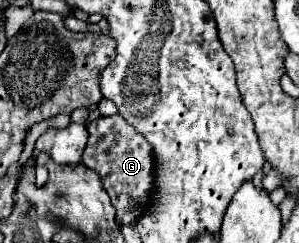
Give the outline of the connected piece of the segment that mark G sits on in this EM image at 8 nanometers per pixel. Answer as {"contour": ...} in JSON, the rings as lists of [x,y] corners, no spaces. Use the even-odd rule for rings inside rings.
{"contour":[[[121,114],[99,116],[89,122],[87,130],[89,142],[83,152],[83,164],[101,176],[103,188],[117,210],[117,222],[133,226],[135,220],[139,220],[139,212],[145,212],[147,204],[151,204],[155,188],[155,154],[151,154],[151,144],[147,144],[147,140],[139,136]]]}

